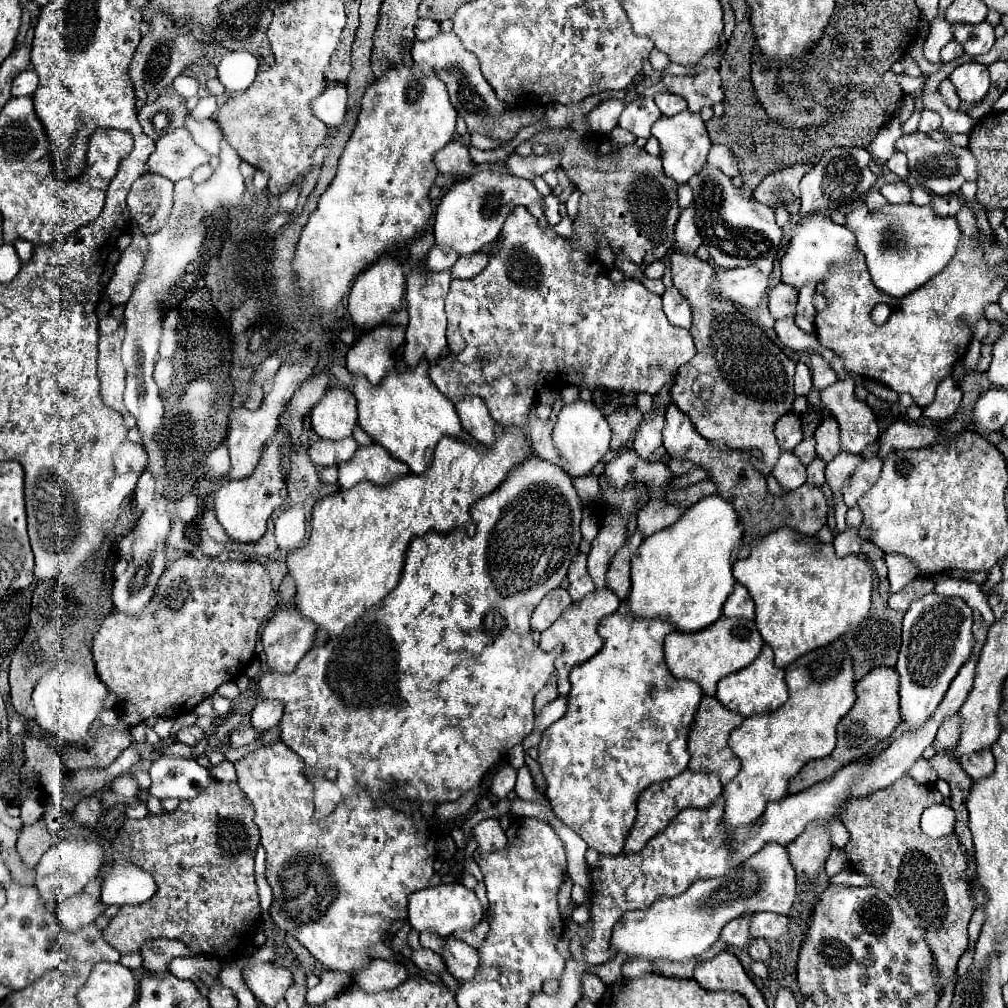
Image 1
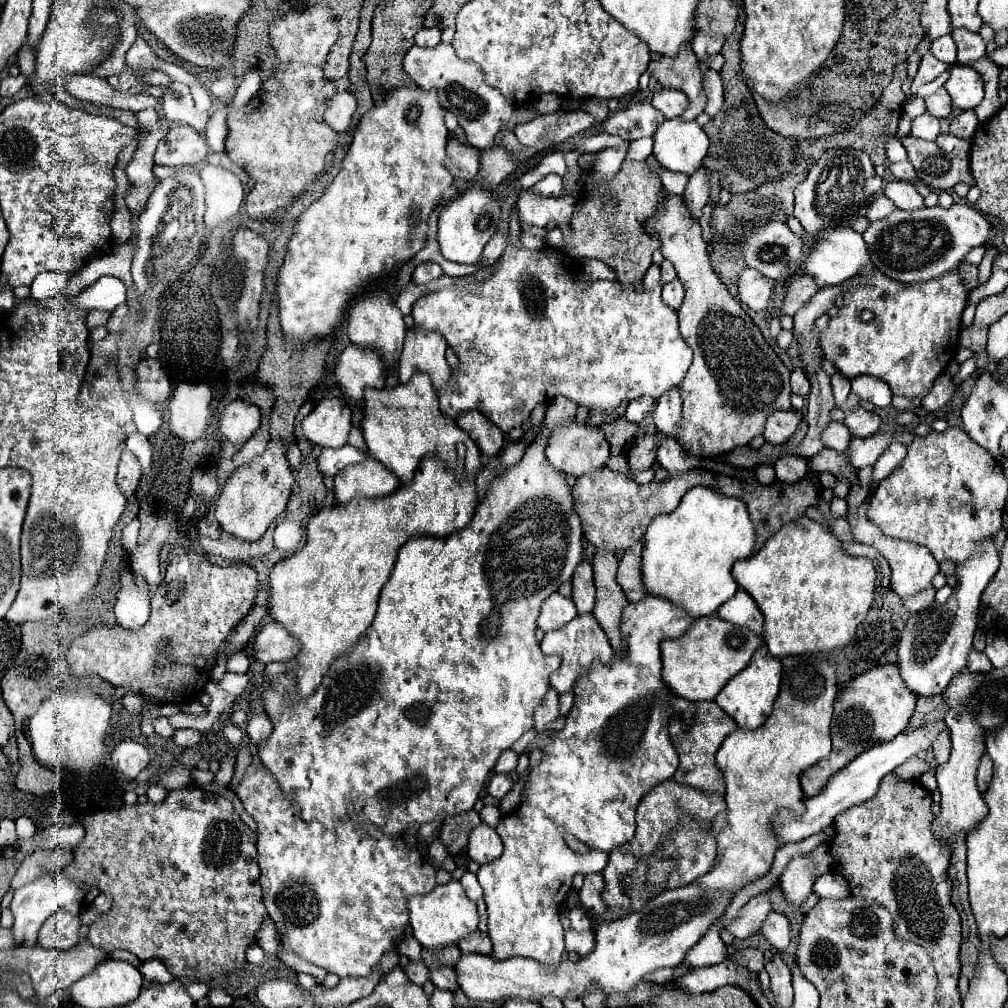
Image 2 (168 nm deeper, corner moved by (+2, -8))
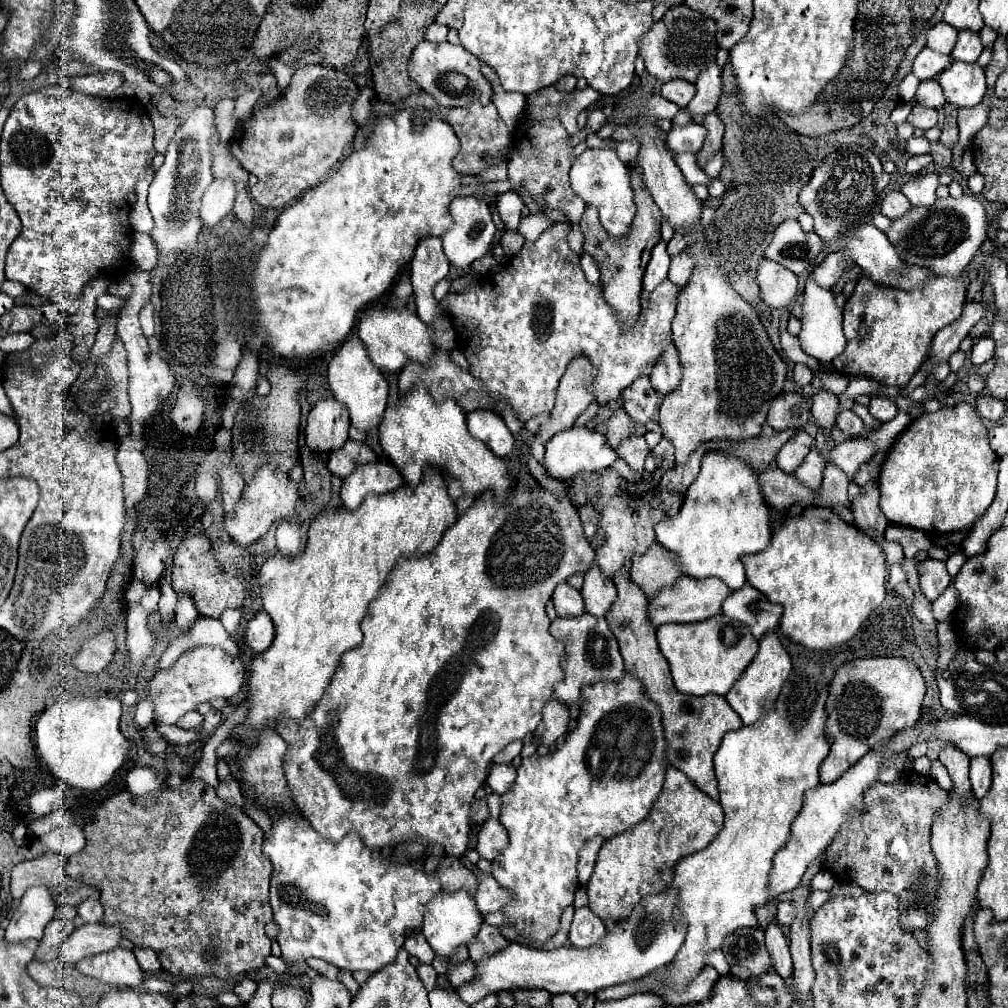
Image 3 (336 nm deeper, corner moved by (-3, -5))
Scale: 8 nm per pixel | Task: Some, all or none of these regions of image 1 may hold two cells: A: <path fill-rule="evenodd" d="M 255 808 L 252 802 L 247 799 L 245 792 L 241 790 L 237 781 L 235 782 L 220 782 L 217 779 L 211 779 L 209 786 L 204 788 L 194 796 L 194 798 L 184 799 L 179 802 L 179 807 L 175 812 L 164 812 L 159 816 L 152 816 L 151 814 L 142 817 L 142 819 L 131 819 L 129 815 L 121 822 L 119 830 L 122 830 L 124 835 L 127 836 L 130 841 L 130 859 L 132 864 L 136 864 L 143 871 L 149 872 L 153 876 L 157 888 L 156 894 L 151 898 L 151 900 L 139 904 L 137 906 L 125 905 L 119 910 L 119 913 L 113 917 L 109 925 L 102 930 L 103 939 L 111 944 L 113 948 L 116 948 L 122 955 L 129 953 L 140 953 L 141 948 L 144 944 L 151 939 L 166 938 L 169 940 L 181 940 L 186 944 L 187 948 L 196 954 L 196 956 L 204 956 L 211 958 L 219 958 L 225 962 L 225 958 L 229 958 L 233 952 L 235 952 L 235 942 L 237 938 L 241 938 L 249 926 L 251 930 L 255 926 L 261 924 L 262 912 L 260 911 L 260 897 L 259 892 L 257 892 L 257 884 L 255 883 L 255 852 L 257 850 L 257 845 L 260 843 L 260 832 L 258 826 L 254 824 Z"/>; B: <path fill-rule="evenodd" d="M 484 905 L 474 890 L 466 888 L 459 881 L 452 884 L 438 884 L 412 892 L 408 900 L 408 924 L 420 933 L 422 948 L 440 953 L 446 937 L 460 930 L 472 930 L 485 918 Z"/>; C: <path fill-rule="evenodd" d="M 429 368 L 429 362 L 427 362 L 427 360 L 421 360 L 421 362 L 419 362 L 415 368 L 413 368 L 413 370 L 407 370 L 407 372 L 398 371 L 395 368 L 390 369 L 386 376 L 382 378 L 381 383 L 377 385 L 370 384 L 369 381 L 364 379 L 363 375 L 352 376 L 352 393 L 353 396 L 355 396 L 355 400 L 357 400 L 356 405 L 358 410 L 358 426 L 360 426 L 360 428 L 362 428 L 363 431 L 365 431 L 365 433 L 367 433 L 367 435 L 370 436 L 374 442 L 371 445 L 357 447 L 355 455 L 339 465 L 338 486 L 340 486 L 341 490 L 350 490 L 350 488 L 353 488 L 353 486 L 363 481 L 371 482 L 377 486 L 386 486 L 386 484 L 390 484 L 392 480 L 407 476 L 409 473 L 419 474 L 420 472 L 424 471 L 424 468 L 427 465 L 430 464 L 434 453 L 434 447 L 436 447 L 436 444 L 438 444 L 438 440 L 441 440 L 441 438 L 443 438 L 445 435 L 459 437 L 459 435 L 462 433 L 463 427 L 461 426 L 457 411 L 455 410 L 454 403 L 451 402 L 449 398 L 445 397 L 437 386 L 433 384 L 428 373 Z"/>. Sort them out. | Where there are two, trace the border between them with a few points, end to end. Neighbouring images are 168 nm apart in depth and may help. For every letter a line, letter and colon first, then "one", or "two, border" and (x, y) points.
A: one
B: two, border (420, 933), (423, 930), (431, 931), (437, 933), (443, 939)
C: two, border (373, 442), (382, 445), (392, 455), (402, 461), (409, 468), (410, 472)

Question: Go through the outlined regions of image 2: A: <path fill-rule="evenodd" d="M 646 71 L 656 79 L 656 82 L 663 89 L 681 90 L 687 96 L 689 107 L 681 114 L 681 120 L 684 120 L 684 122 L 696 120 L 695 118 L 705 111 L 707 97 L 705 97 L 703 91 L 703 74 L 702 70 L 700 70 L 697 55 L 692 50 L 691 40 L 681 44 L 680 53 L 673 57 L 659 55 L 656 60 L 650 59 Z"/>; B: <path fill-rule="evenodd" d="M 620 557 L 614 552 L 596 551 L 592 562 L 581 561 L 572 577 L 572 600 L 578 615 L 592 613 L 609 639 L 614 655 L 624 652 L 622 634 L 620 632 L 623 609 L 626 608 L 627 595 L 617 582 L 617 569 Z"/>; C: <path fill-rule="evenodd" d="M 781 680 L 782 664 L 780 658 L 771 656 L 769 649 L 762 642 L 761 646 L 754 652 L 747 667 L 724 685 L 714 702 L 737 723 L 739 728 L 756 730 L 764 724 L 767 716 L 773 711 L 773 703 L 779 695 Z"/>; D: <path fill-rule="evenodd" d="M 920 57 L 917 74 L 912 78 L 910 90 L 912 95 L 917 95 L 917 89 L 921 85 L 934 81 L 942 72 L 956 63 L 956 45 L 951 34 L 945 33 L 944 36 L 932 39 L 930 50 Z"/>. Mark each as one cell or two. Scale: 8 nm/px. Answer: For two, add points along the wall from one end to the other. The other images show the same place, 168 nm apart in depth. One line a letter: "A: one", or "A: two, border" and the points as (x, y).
A: one
B: two, border (592, 562), (591, 567), (595, 586), (595, 600), (592, 612)
C: one
D: two, border (929, 51), (939, 60), (949, 67)

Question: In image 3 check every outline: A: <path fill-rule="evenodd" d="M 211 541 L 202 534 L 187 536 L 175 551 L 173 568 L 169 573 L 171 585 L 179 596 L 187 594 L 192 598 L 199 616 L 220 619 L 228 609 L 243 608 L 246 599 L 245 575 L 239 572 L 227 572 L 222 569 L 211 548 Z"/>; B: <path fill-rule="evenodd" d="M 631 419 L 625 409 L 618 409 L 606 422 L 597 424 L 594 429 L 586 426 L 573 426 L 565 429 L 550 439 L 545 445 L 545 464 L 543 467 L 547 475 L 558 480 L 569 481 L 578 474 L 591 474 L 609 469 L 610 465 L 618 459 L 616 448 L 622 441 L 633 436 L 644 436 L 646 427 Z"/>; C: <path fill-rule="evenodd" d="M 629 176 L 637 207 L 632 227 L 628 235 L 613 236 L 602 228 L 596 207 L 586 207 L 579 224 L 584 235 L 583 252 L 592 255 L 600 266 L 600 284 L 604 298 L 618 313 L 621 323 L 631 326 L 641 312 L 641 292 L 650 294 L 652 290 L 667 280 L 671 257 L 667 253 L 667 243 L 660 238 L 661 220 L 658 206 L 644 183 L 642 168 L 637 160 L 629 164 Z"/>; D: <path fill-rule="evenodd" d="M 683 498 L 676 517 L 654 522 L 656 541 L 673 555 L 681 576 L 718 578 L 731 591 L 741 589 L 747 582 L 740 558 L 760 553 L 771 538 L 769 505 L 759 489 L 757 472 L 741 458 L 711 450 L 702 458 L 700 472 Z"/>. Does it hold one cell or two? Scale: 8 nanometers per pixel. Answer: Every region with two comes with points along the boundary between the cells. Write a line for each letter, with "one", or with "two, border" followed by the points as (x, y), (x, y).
A: one
B: two, border (594, 429), (597, 429), (602, 434), (614, 450)
C: two, border (661, 240), (651, 249), (651, 255), (645, 266), (641, 281), (643, 289)
D: one

